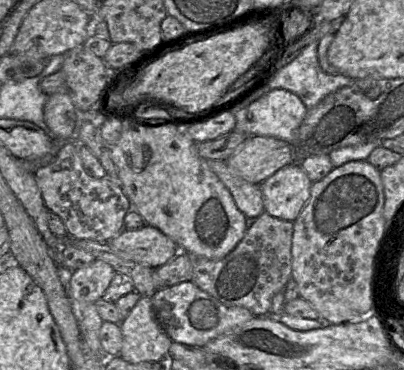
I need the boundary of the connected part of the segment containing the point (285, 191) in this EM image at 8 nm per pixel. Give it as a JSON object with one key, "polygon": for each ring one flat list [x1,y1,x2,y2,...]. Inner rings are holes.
{"polygon":[[299,163,281,168,259,185,264,212,294,222,310,198,312,183]]}

